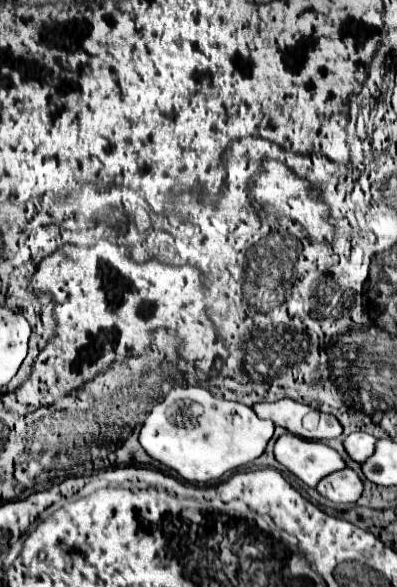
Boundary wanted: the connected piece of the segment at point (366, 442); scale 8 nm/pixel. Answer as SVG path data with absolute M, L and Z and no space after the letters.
M357 431L357 433L351 433L349 437L345 437L343 445L345 445L345 449L347 449L347 453L353 461L365 463L375 451L377 437L369 435L369 433L363 433L363 431Z

